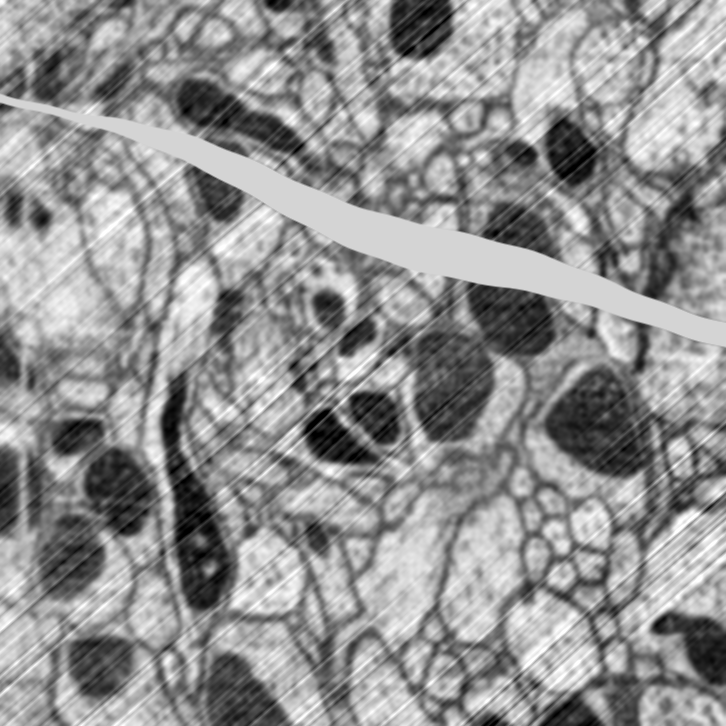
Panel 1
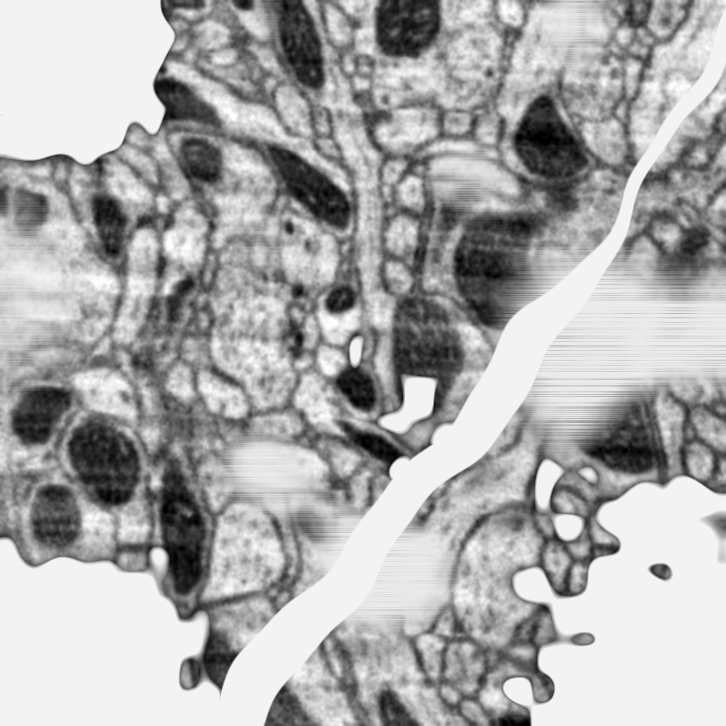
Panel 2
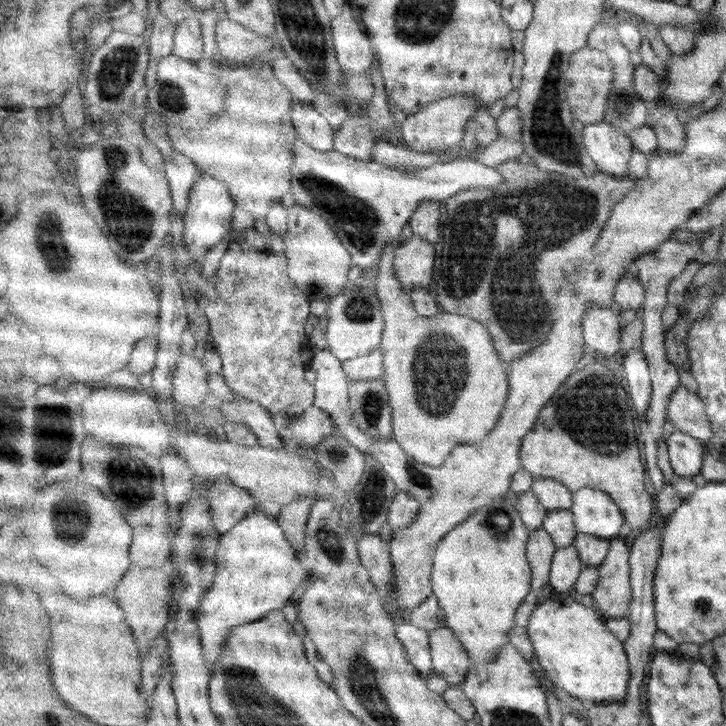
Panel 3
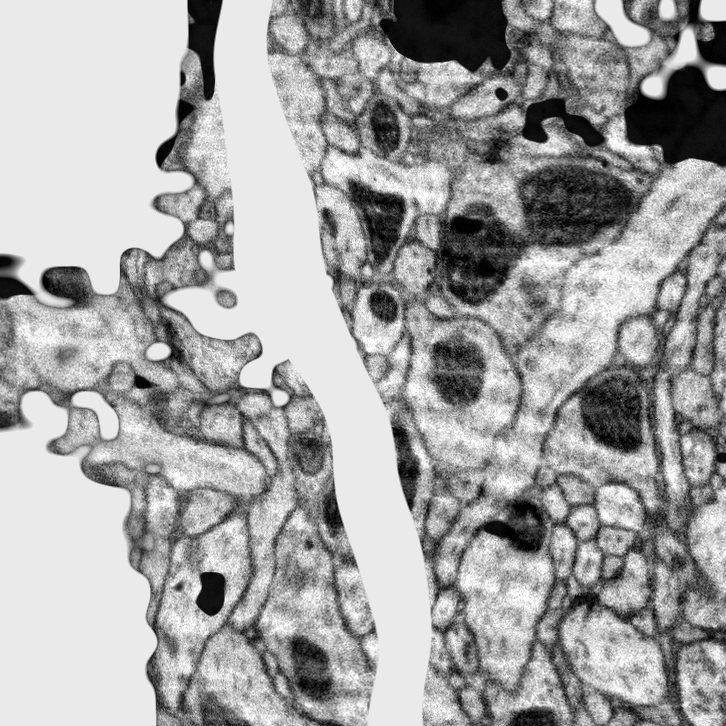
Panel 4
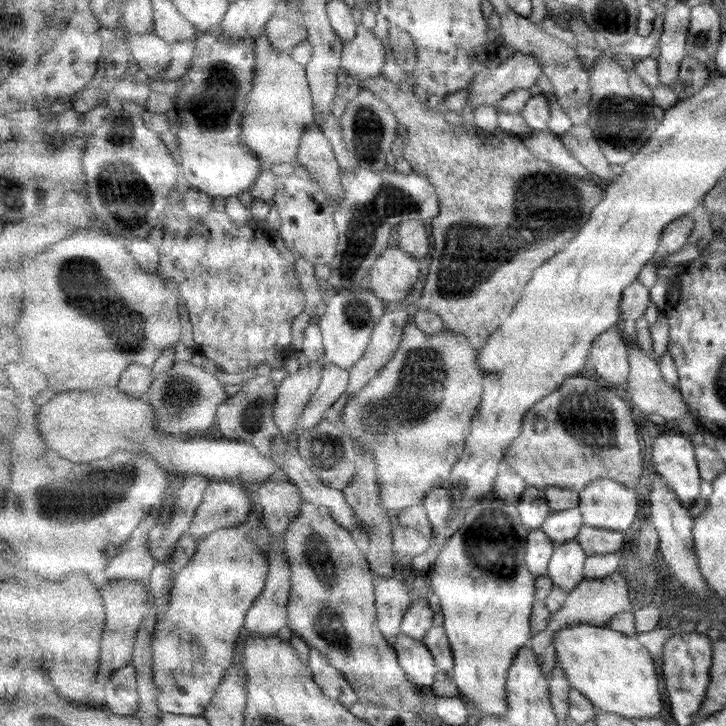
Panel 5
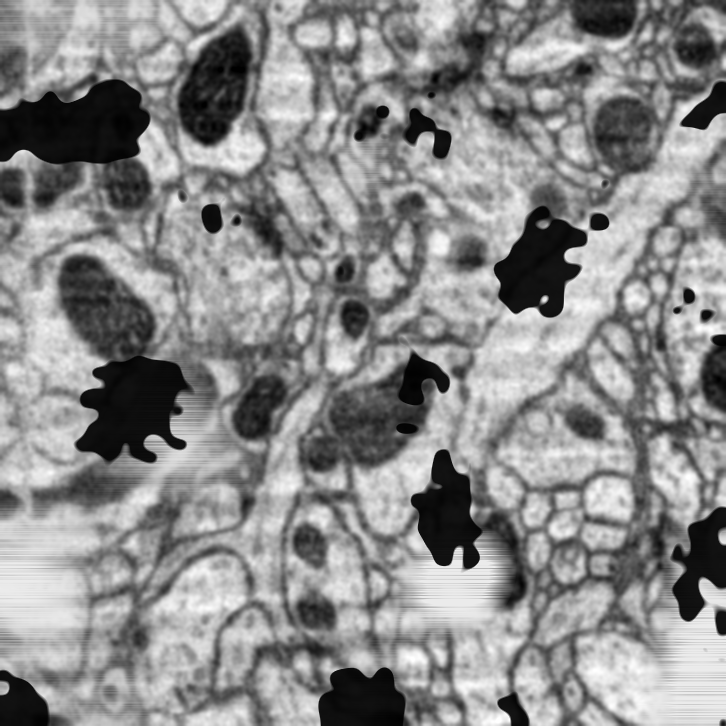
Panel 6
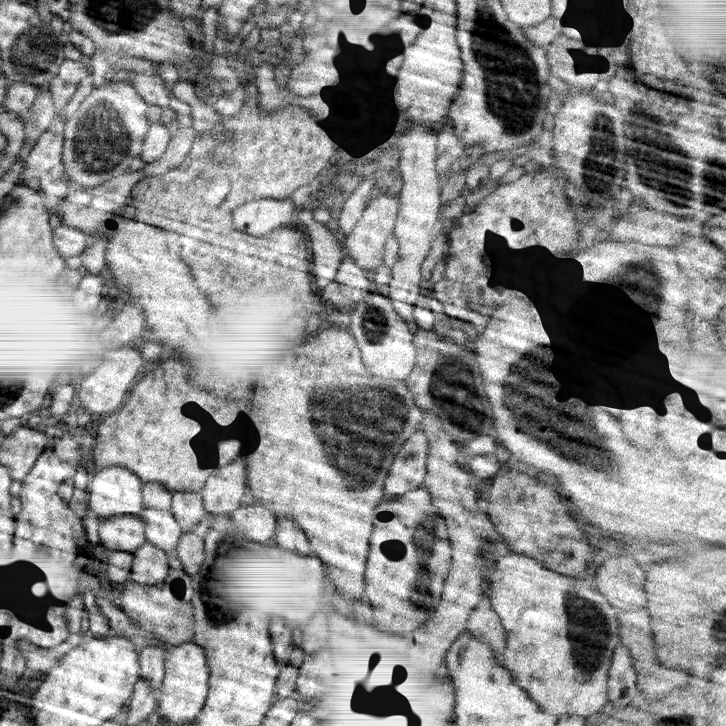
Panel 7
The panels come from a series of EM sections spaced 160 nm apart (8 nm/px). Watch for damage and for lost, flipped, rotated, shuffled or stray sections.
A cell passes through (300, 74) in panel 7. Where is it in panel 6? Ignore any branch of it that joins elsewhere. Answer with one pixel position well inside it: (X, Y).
(376, 60)

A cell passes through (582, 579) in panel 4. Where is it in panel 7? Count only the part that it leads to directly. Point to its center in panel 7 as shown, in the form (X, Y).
(149, 566)

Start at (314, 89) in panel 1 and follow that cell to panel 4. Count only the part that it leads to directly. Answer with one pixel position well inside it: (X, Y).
(341, 135)

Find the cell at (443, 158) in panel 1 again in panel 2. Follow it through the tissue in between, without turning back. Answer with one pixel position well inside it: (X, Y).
(410, 192)

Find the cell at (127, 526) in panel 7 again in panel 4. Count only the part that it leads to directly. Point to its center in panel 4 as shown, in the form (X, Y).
(618, 542)

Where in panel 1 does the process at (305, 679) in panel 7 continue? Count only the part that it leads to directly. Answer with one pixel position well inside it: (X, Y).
(416, 659)

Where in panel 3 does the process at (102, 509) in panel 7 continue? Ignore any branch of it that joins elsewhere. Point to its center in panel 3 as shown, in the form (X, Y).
(596, 514)

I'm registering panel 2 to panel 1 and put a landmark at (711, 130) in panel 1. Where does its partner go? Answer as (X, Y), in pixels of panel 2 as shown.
(710, 151)

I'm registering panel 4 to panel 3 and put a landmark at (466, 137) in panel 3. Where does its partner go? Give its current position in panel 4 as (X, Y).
(477, 135)

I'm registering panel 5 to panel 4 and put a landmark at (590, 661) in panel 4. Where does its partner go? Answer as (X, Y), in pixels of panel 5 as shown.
(569, 665)

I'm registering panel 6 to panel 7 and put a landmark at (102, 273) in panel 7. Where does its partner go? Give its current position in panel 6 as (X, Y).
(623, 273)

